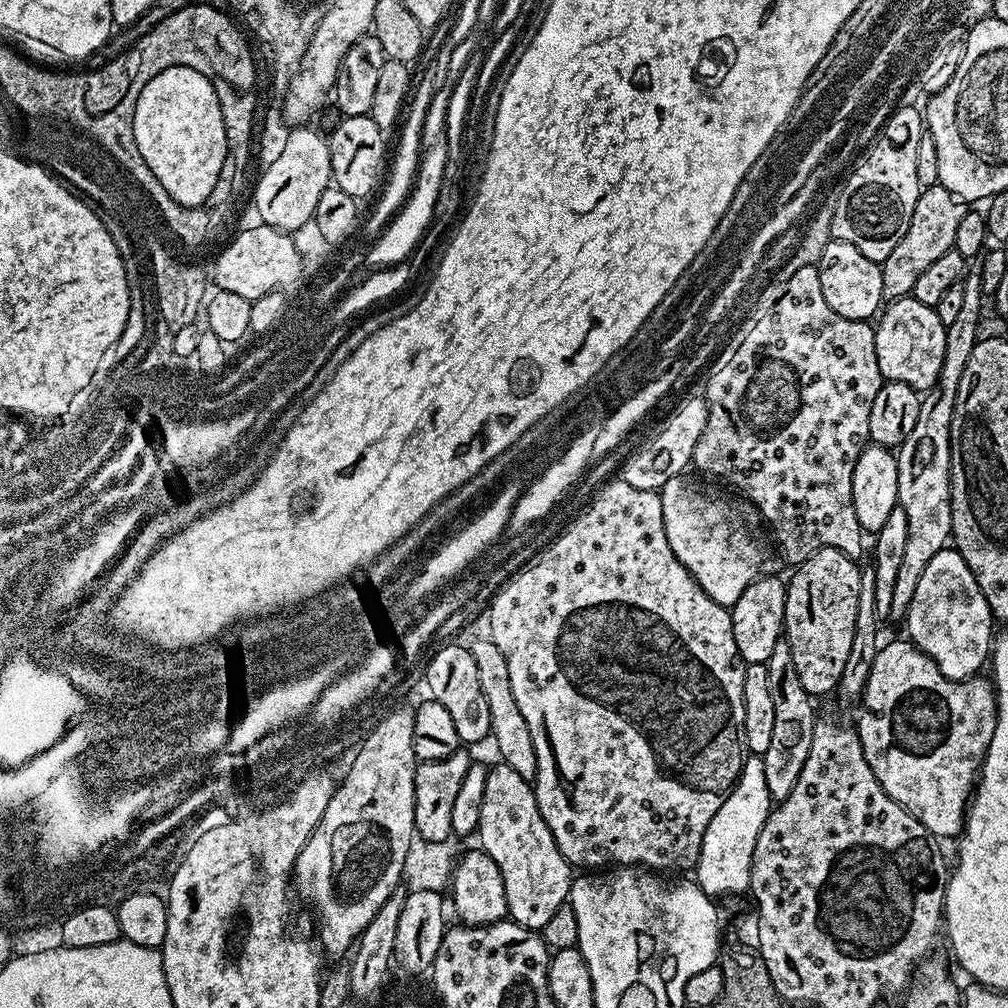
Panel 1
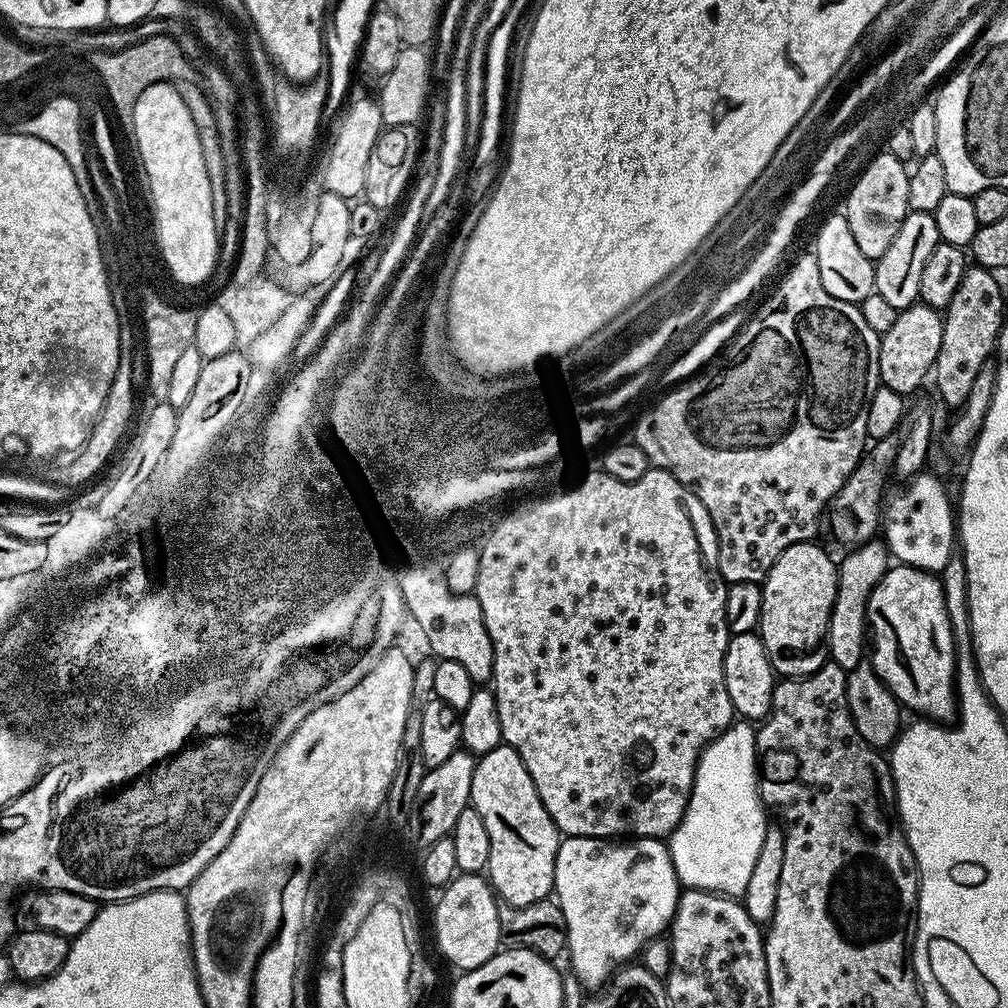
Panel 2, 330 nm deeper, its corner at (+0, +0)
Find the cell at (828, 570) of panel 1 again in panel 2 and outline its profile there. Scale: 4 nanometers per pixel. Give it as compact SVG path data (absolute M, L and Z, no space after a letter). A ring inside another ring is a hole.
M803 540L794 546L786 546L786 550L782 550L782 554L778 554L778 562L774 562L774 566L769 570L767 578L762 582L760 593L762 594L762 610L760 611L760 622L758 625L758 635L760 641L764 643L766 654L770 658L770 666L777 677L795 678L798 676L809 676L814 674L829 659L828 649L828 627L830 626L830 614L834 606L834 598L838 590L838 564L832 556L824 548L819 548L819 543L811 540Z

